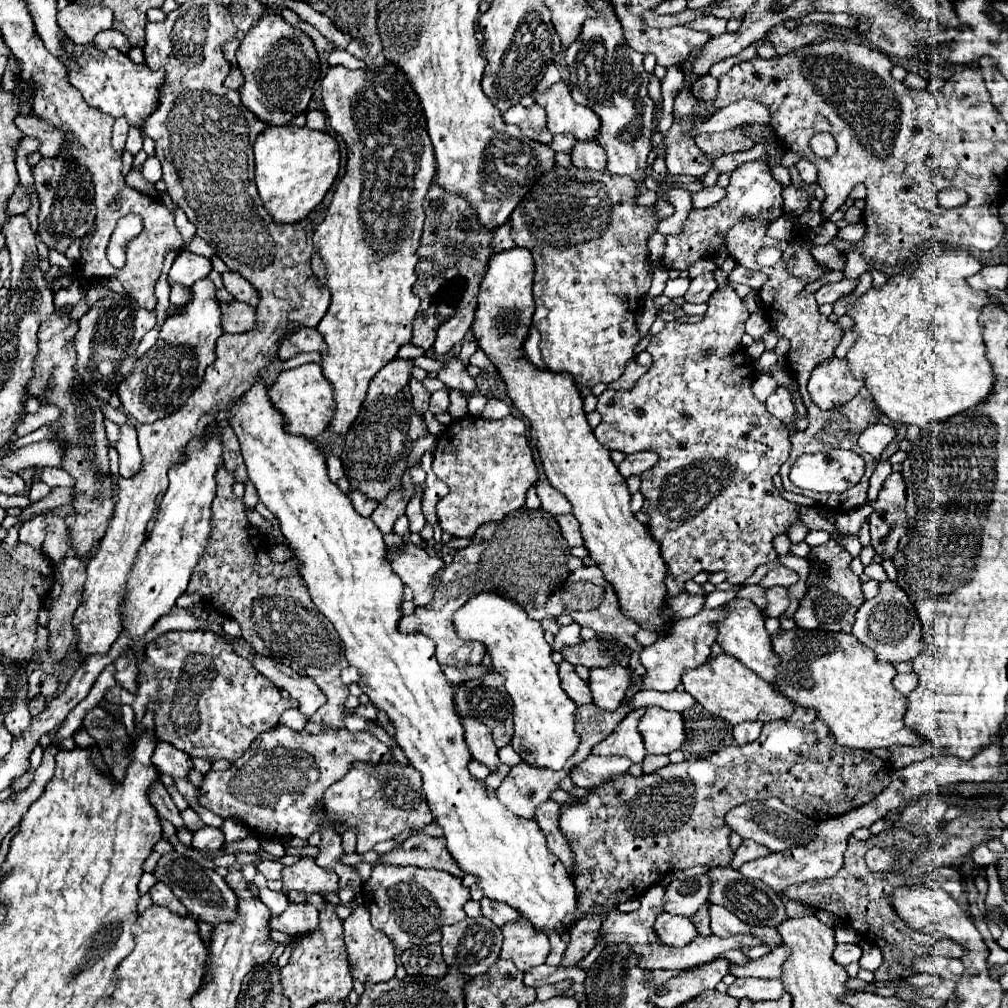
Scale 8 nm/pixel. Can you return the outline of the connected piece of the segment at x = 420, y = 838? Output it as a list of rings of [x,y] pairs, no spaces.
[[[415,834],[407,838],[401,846],[395,850],[381,854],[379,864],[393,864],[393,866],[419,866],[419,868],[435,868],[435,870],[445,870],[451,872],[453,876],[463,878],[465,872],[459,868],[459,864],[451,858],[443,836],[433,838],[425,834]]]

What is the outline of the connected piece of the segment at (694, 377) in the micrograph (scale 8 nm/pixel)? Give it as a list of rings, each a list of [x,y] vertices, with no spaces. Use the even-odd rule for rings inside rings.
[[[719,286],[713,296],[709,298],[709,308],[705,312],[705,318],[697,324],[691,324],[691,322],[667,322],[665,328],[651,338],[649,346],[647,346],[647,352],[653,356],[653,366],[649,368],[649,372],[645,376],[641,376],[637,380],[637,384],[631,388],[631,390],[605,390],[601,396],[599,396],[599,404],[597,404],[597,412],[603,416],[601,424],[595,428],[595,436],[597,440],[609,448],[609,450],[619,450],[623,454],[631,454],[631,452],[643,452],[643,450],[651,450],[651,452],[657,452],[659,454],[659,462],[649,468],[643,476],[641,476],[641,494],[645,496],[645,504],[643,504],[643,512],[649,514],[649,532],[655,540],[661,542],[661,554],[663,554],[663,560],[667,564],[667,588],[669,588],[669,596],[675,596],[675,594],[681,594],[683,592],[683,586],[687,580],[691,580],[695,574],[707,570],[707,572],[725,572],[727,574],[727,582],[731,584],[743,584],[755,570],[757,566],[761,564],[769,564],[769,562],[775,562],[777,554],[775,554],[775,548],[773,548],[773,538],[777,534],[783,534],[789,530],[789,526],[793,522],[797,522],[797,510],[799,506],[785,500],[779,490],[775,488],[773,484],[773,474],[779,472],[781,464],[789,458],[789,450],[791,450],[791,444],[789,444],[789,430],[787,426],[773,418],[765,404],[759,402],[757,398],[753,398],[753,392],[751,392],[751,384],[755,382],[757,378],[757,372],[755,372],[755,362],[745,354],[745,350],[741,348],[741,336],[745,334],[745,322],[749,318],[749,312],[743,304],[743,300],[733,292],[731,286]]]

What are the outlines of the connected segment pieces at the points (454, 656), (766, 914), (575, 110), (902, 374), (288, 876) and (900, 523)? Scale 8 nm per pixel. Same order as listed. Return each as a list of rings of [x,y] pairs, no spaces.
[[[521,508],[517,512],[511,512],[501,522],[483,524],[477,530],[473,542],[467,548],[459,550],[453,556],[453,562],[439,572],[441,582],[431,602],[427,606],[415,608],[411,616],[403,616],[397,626],[405,634],[411,632],[427,634],[435,642],[435,654],[441,666],[463,668],[467,664],[479,664],[485,656],[483,646],[479,646],[479,642],[463,642],[455,634],[451,624],[451,616],[469,600],[471,594],[481,590],[495,590],[511,598],[511,594],[517,590],[515,592],[517,602],[521,604],[535,602],[537,606],[543,606],[551,590],[555,590],[563,580],[567,580],[567,576],[579,566],[583,564],[579,558],[573,558],[569,554],[569,546],[567,542],[563,542],[555,516],[543,510]]]
[[[715,866],[715,868],[707,870],[707,876],[711,878],[709,902],[711,904],[719,904],[719,906],[731,910],[743,922],[747,922],[751,926],[779,926],[783,920],[787,920],[785,904],[781,902],[781,898],[765,882],[749,880],[739,870],[735,870],[735,868],[721,868],[721,866]]]
[[[565,80],[553,84],[545,92],[533,90],[531,96],[539,106],[545,108],[547,130],[551,134],[571,132],[577,140],[595,140],[595,130],[599,130],[599,116],[573,100]]]
[[[933,240],[931,244],[927,244],[919,258],[915,262],[911,262],[911,266],[905,270],[905,272],[899,272],[895,276],[891,276],[887,280],[885,286],[881,288],[871,288],[867,290],[863,296],[859,296],[853,304],[847,306],[847,316],[851,316],[851,320],[855,322],[853,326],[853,332],[855,332],[855,344],[849,348],[847,352],[847,362],[849,362],[849,370],[851,374],[859,380],[859,376],[863,376],[863,382],[865,382],[865,388],[871,392],[877,408],[881,414],[885,414],[889,420],[893,422],[901,422],[901,424],[915,424],[919,428],[927,426],[927,422],[933,422],[933,420],[947,420],[951,418],[953,414],[959,414],[967,408],[973,408],[977,404],[981,404],[987,394],[991,392],[991,386],[995,382],[995,376],[991,374],[991,366],[987,362],[987,356],[985,356],[985,344],[983,341],[983,329],[979,322],[980,312],[983,310],[983,306],[989,302],[989,296],[979,296],[977,292],[973,292],[969,286],[967,286],[966,279],[972,275],[977,274],[982,268],[982,264],[979,260],[965,248],[953,248],[953,246],[947,246],[943,242],[937,242]]]
[[[301,858],[297,864],[283,870],[283,888],[303,892],[339,892],[339,876],[333,870],[317,866],[315,858]]]
[[[893,472],[873,502],[873,514],[869,516],[871,546],[883,560],[895,556],[899,538],[907,534],[905,522],[905,482],[899,472]]]

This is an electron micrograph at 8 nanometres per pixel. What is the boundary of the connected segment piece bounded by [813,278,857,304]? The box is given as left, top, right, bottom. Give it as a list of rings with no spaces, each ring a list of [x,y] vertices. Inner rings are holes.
[[[843,278],[843,280],[837,282],[837,284],[821,286],[813,296],[815,296],[817,304],[833,304],[835,300],[839,300],[841,296],[845,296],[847,292],[851,292],[855,286],[857,286],[857,280],[847,280],[847,278]]]

